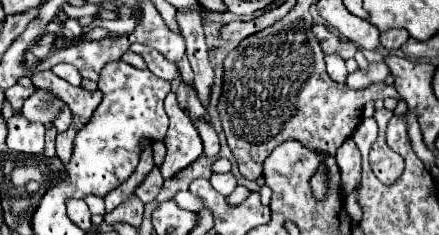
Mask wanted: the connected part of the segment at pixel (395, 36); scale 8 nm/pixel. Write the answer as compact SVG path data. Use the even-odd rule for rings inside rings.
M389 28L381 34L381 44L387 50L393 50L393 48L401 48L407 38L409 38L409 32L405 32L403 28Z

